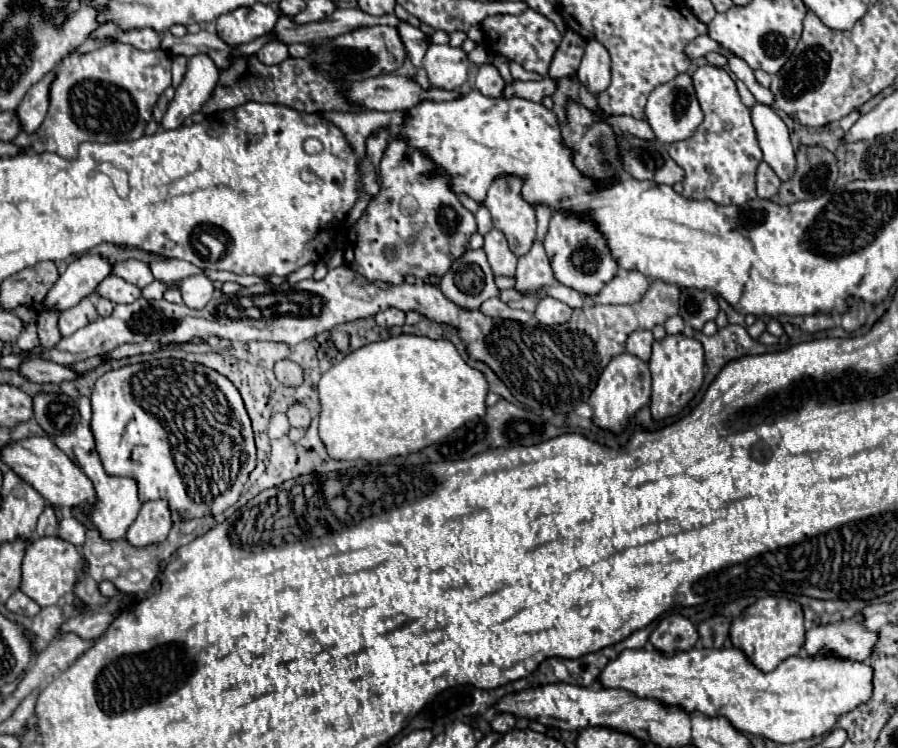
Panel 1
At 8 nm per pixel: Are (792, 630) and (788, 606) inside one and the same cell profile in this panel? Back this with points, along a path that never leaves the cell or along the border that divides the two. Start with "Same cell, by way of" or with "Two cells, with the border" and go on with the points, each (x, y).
Same cell, by way of (787, 618)

